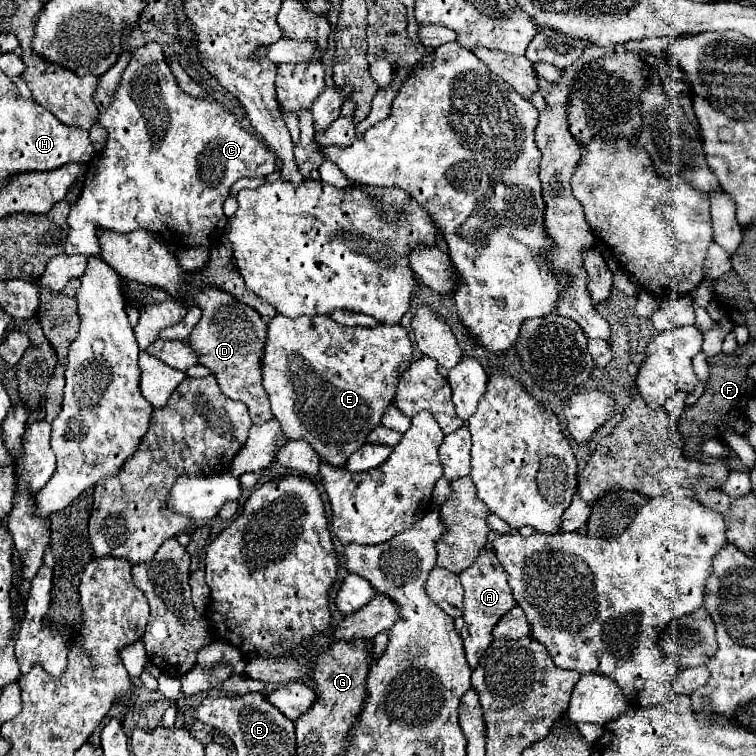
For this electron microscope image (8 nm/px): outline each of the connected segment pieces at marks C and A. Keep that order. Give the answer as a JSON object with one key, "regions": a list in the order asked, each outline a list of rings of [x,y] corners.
{"regions":[[[[145,43],[141,49],[137,49],[123,73],[123,79],[121,79],[121,87],[119,87],[119,93],[115,95],[111,107],[101,115],[99,123],[107,129],[107,145],[101,153],[95,155],[95,159],[89,163],[87,167],[87,175],[85,175],[85,187],[79,195],[79,201],[71,207],[71,213],[69,213],[69,225],[71,225],[71,231],[69,231],[69,237],[67,237],[67,243],[65,243],[65,253],[67,255],[82,254],[85,256],[98,256],[100,253],[100,247],[98,242],[98,235],[101,229],[111,229],[111,231],[119,231],[119,233],[129,233],[133,229],[149,229],[153,233],[159,233],[163,239],[167,239],[169,243],[175,243],[175,245],[205,245],[205,247],[213,247],[217,245],[223,235],[225,235],[225,213],[223,213],[223,203],[229,195],[229,189],[231,185],[241,179],[241,177],[261,177],[261,175],[269,175],[275,171],[275,155],[267,149],[267,145],[257,139],[255,135],[247,133],[245,129],[241,129],[239,121],[231,115],[229,109],[225,109],[219,101],[215,99],[195,99],[195,97],[189,97],[185,95],[183,91],[179,91],[177,87],[177,81],[175,77],[171,75],[169,67],[167,67],[167,61],[165,61],[165,55],[161,51],[161,45],[157,43]]],[[[483,549],[475,557],[473,565],[459,573],[459,579],[461,579],[461,585],[465,589],[465,599],[463,599],[463,621],[465,623],[463,623],[459,633],[463,637],[467,663],[471,665],[471,669],[475,669],[479,665],[481,655],[485,653],[485,649],[491,643],[491,629],[517,603],[515,603],[513,591],[507,583],[507,573],[491,549]]]]}

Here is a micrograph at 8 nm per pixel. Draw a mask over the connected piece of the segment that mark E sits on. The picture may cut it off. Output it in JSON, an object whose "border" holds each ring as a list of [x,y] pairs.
{"border":[[[275,315],[269,321],[267,345],[263,353],[263,387],[271,399],[271,411],[279,419],[289,439],[307,441],[333,467],[343,467],[345,459],[357,451],[367,435],[381,425],[381,419],[395,397],[399,369],[413,357],[411,339],[401,325],[379,327],[345,327],[327,315],[285,317]]]}

